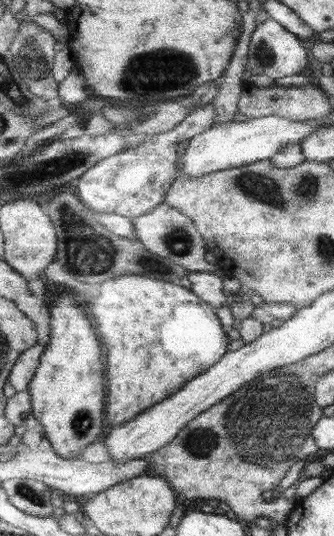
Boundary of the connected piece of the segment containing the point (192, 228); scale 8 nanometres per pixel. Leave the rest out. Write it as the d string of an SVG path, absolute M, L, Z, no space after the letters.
M165 202L157 209L133 220L137 228L138 239L153 253L171 258L175 263L187 267L191 272L218 270L217 265L207 261L207 253L210 252L208 240L200 232L200 228L193 221L193 218L179 208Z

